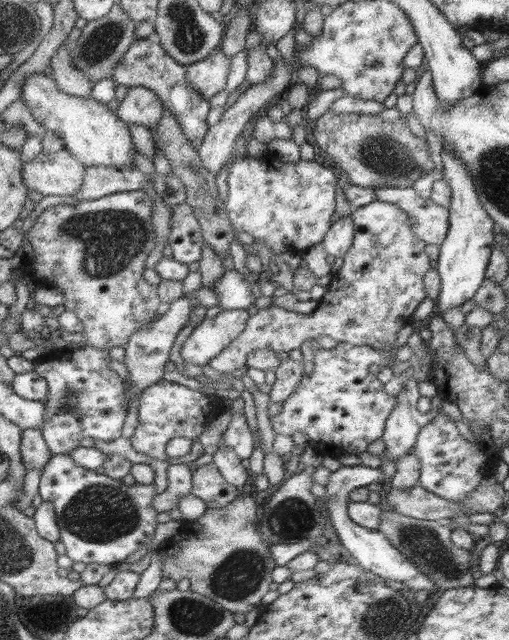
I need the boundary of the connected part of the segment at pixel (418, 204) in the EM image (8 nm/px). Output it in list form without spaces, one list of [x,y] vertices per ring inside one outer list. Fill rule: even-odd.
[[[373,188],[378,201],[393,203],[409,216],[413,233],[426,245],[439,246],[448,230],[448,209],[417,196],[411,188]]]

